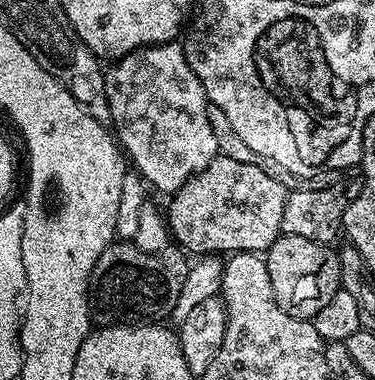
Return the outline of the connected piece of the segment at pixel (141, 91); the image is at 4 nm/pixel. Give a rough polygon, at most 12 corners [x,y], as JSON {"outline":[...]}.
{"outline":[[177,42],[105,74],[112,131],[150,189],[219,155]]}

